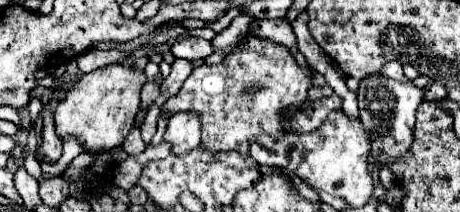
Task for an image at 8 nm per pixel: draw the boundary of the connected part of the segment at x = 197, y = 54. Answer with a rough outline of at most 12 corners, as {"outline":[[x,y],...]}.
{"outline":[[182,38],[170,50],[176,58],[206,58],[214,52],[204,38]]}

